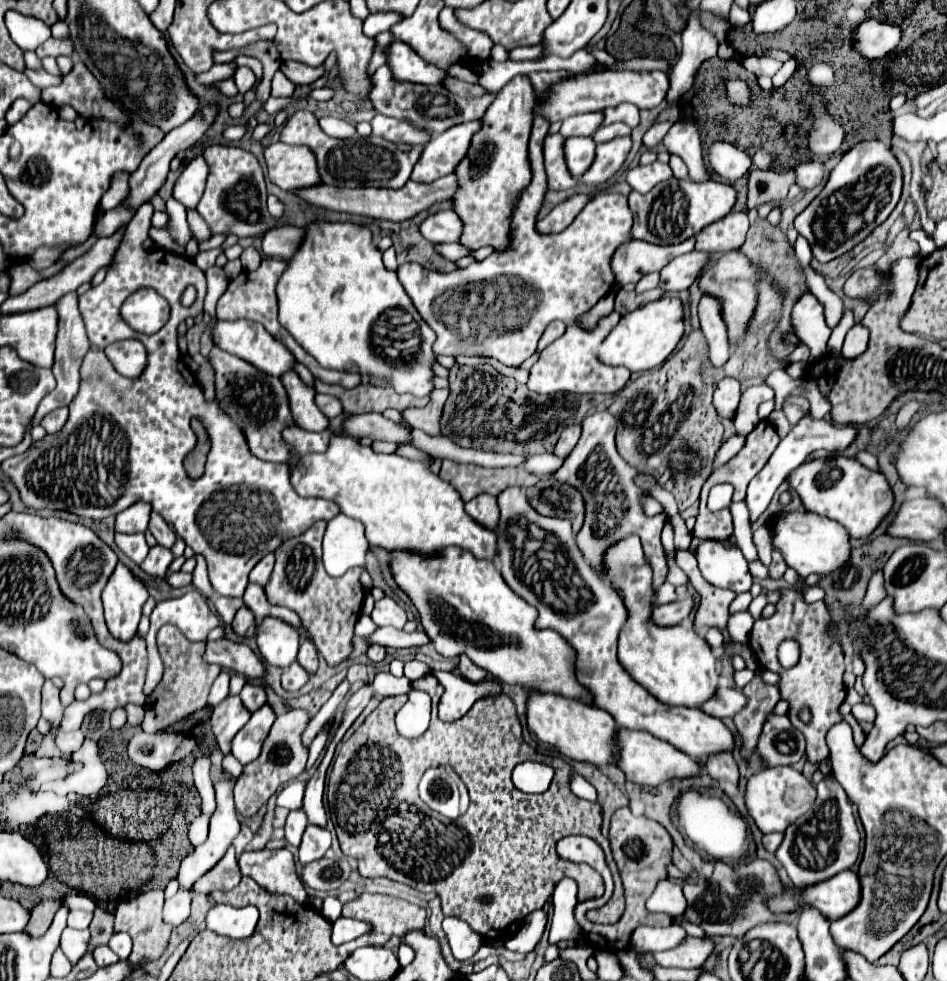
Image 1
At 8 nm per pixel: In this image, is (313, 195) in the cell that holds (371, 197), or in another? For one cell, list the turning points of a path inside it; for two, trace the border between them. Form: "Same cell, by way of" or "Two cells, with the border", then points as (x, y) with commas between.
Same cell, by way of (341, 196)

